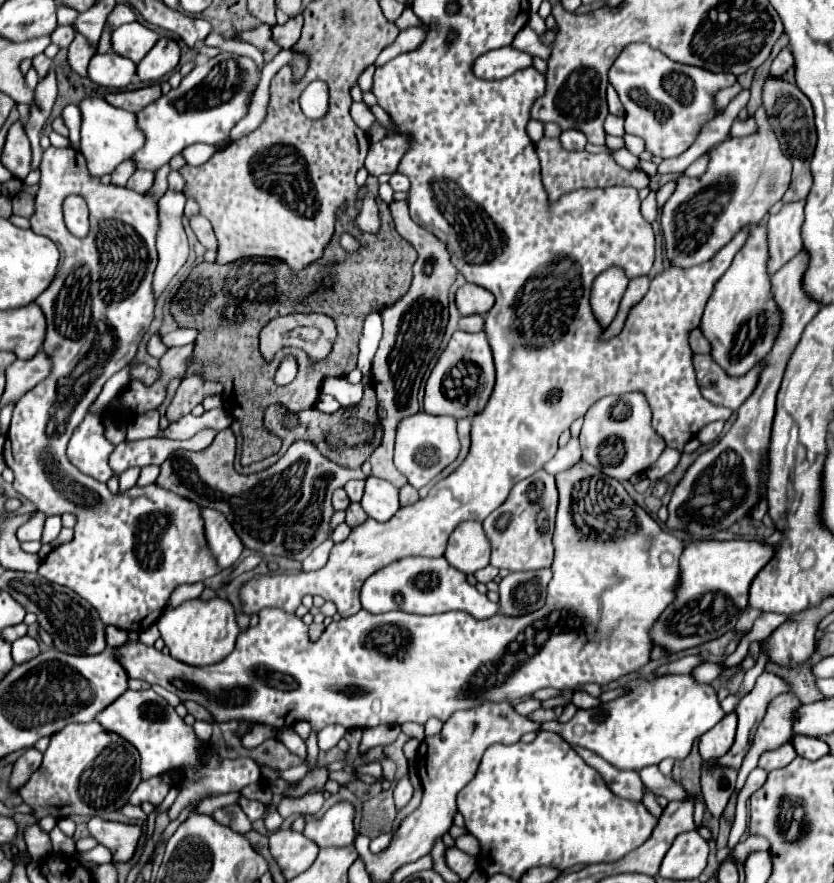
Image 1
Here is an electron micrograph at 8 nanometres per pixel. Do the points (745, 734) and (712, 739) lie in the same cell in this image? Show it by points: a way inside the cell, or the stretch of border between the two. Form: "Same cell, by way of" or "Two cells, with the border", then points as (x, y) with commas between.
Two cells, with the border (713, 763), (717, 758), (724, 756), (733, 745), (738, 724), (737, 715), (734, 712)

